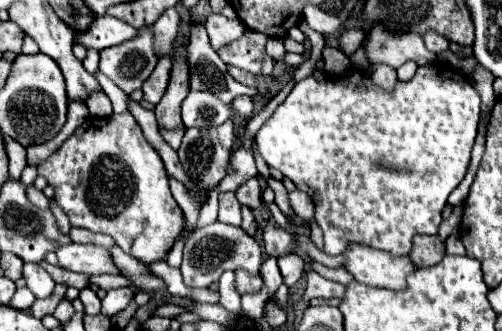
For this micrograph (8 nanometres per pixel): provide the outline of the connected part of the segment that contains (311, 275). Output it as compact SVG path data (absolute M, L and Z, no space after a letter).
M305 270L307 287L302 296L303 300L309 301L312 298L343 298L345 286L333 280L321 278L315 270Z

